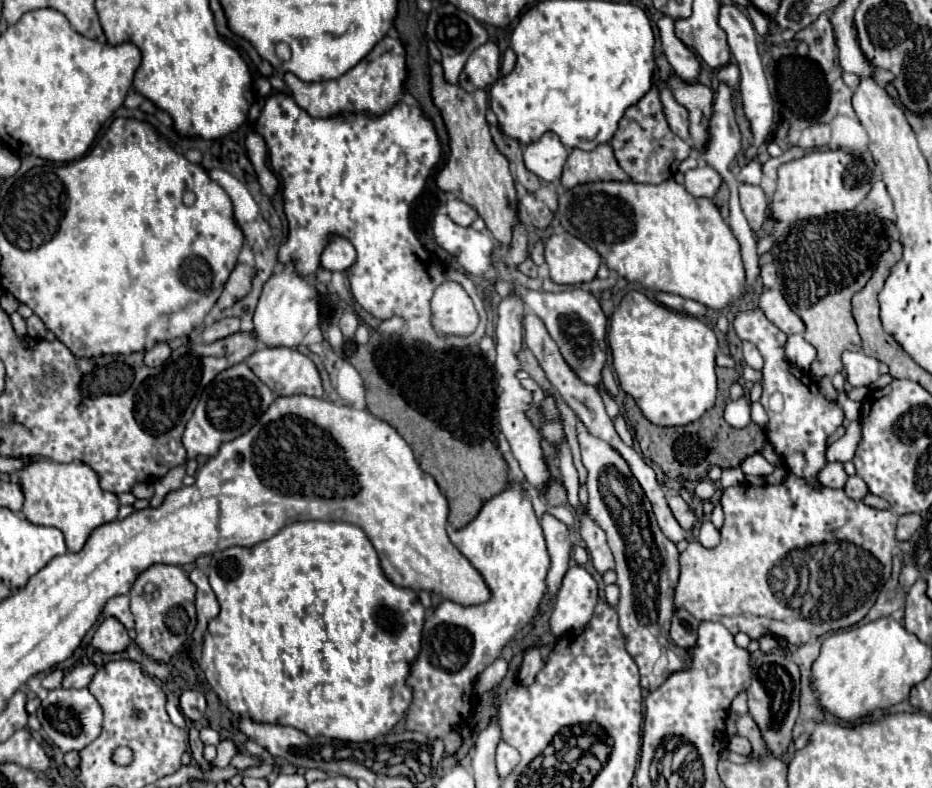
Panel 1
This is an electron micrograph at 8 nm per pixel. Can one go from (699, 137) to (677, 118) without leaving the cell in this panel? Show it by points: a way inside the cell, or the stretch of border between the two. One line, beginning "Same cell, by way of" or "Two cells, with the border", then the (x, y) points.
Two cells, with the border (665, 85), (671, 89), (671, 92), (673, 93), (675, 100), (687, 109), (688, 119), (690, 120), (691, 142)

